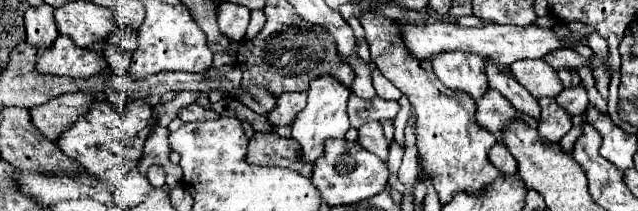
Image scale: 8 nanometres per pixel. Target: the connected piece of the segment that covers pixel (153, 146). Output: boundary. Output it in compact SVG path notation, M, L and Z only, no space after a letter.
M155 126L145 142L145 156L139 162L139 172L147 172L147 168L155 162L161 162L161 166L169 164L169 130L165 126Z

